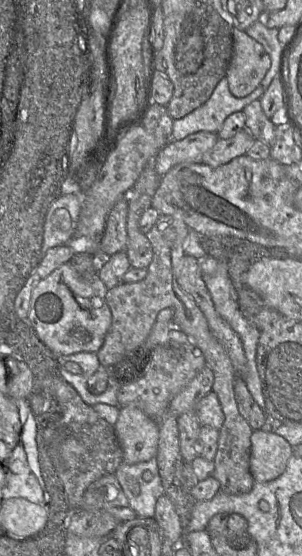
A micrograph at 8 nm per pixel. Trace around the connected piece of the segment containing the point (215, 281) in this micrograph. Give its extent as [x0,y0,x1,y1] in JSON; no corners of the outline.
[197,256,274,428]

